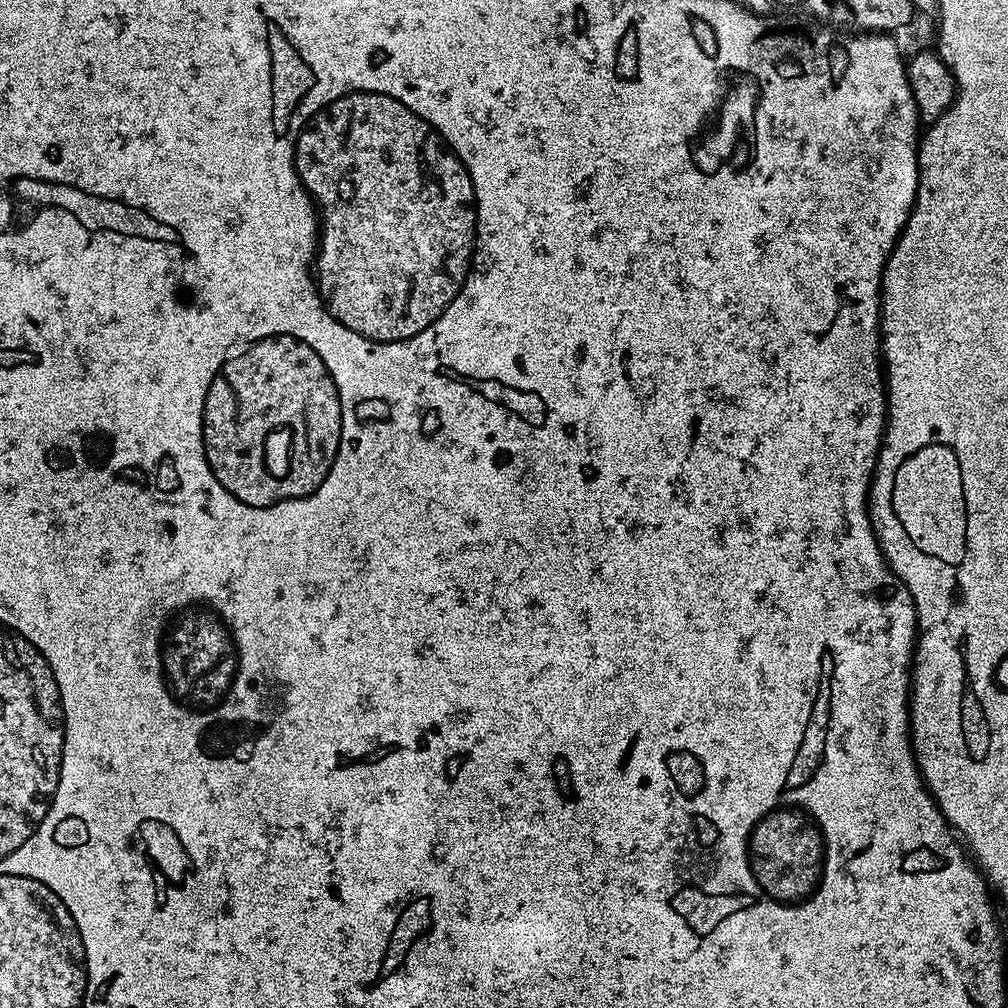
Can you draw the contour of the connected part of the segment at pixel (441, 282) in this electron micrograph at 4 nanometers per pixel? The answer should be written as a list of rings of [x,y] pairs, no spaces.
[[[347,92],[317,112],[300,131],[296,138],[296,172],[318,209],[318,267],[314,279],[326,311],[335,320],[342,322],[342,326],[362,334],[368,340],[377,340],[383,344],[408,340],[419,334],[418,329],[404,328],[404,324],[424,324],[427,328],[430,327],[443,313],[440,304],[445,304],[448,308],[456,297],[453,292],[440,292],[440,288],[462,287],[469,272],[460,272],[460,268],[471,269],[472,253],[476,247],[476,195],[472,179],[455,152],[441,140],[440,133],[402,102],[386,94]]]

